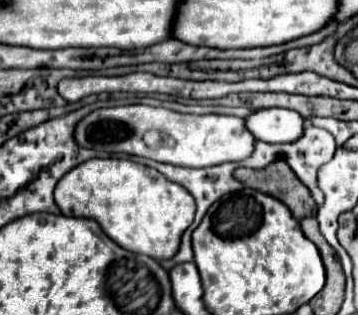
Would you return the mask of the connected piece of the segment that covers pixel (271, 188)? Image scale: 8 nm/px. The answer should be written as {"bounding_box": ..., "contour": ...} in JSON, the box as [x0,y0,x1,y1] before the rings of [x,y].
{"bounding_box":[235,161,317,219],"contour":[[[275,161],[265,169],[245,169],[239,167],[235,173],[235,179],[251,189],[259,189],[261,193],[267,193],[279,201],[283,201],[295,219],[315,217],[317,205],[311,201],[311,195],[307,187],[295,177],[295,173],[289,169],[285,161]]]}

